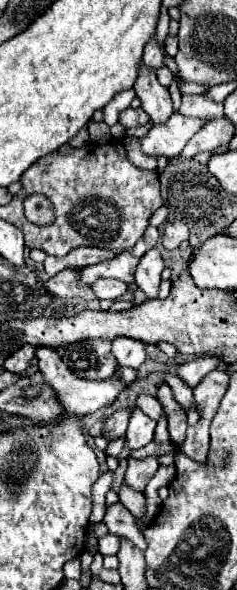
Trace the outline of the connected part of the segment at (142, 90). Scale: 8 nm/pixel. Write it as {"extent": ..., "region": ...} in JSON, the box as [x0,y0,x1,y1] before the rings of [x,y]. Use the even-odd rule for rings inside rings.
{"extent":[133,65,175,123],"region":[[[141,65],[141,73],[139,73],[133,89],[135,89],[135,95],[141,99],[141,107],[151,117],[151,121],[167,123],[167,119],[171,117],[171,113],[175,109],[173,109],[173,101],[171,101],[167,87],[159,85],[155,69]]]}

